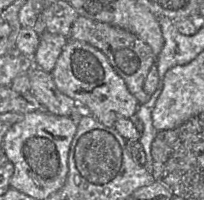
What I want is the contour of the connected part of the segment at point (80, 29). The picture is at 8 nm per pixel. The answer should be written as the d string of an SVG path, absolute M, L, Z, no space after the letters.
M82 16L76 18L67 38L87 43L100 50L116 74L124 80L128 91L137 99L139 105L148 101L149 97L143 85L151 67L156 62L156 56L148 44L124 29Z

